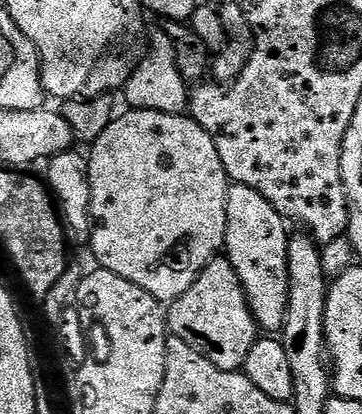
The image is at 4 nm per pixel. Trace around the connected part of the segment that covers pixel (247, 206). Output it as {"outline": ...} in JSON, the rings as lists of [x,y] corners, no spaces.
{"outline":[[[248,186],[227,187],[227,240],[225,257],[233,264],[233,270],[243,285],[249,308],[255,317],[255,323],[260,331],[279,332],[285,324],[285,312],[289,308],[289,260],[287,259],[288,223],[285,221],[279,207],[274,206],[261,192]]]}

